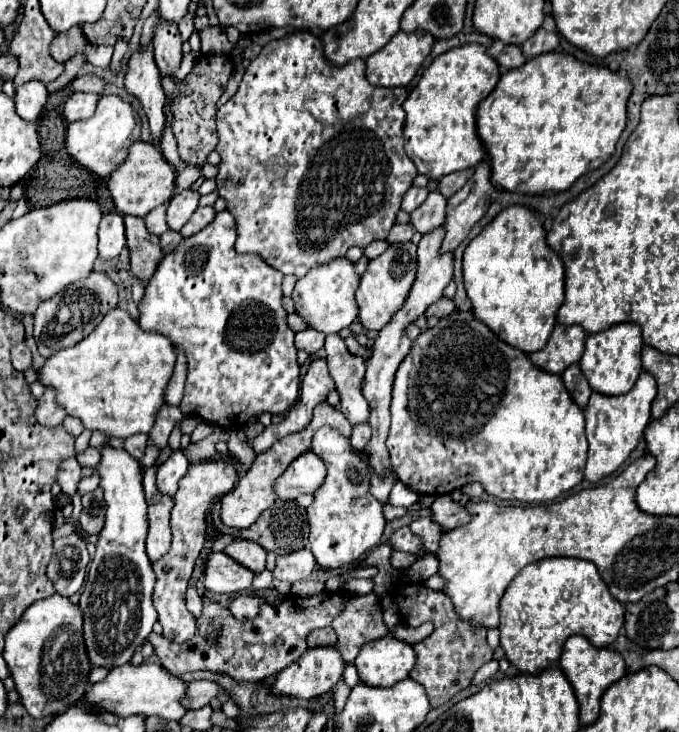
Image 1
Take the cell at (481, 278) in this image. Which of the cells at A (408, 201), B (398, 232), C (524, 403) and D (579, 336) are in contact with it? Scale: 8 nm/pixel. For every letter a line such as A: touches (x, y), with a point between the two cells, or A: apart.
A: apart
B: apart
C: touches (497, 334)
D: touches (546, 343)

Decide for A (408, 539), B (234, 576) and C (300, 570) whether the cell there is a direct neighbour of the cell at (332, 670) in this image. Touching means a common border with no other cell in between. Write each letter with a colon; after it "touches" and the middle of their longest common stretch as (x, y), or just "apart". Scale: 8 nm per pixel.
A: apart
B: apart
C: apart

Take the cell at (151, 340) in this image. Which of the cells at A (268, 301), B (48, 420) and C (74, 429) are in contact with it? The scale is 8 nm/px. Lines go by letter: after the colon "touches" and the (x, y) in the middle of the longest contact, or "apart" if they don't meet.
A: touches (155, 331)
B: touches (56, 401)
C: touches (78, 420)

